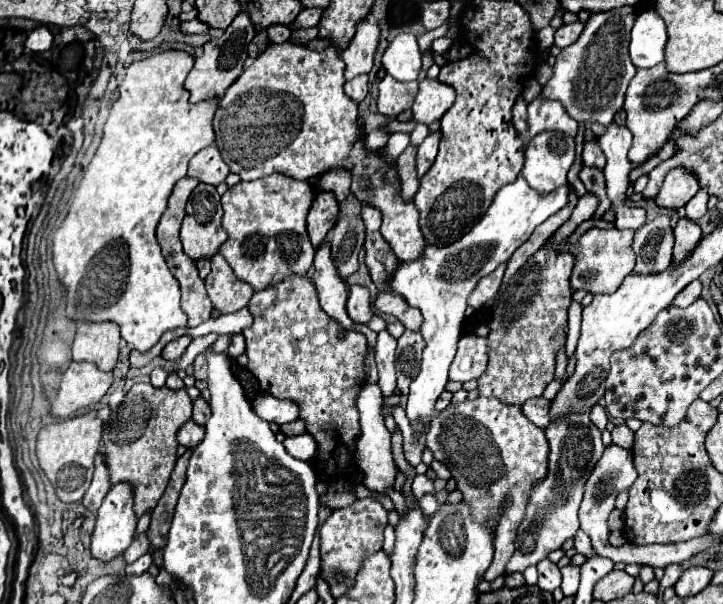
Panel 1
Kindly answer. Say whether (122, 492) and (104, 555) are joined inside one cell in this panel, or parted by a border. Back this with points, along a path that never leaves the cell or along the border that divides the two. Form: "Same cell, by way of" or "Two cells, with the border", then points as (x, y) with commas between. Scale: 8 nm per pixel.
Same cell, by way of (118, 518)

